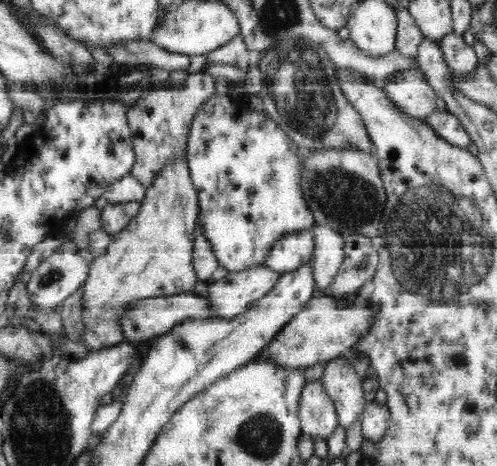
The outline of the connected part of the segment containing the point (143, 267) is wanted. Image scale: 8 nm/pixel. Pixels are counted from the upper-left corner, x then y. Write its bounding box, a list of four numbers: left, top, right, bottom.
[82,158,199,351]

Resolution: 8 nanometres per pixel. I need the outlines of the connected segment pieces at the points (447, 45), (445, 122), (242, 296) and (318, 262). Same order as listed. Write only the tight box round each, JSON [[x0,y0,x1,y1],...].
[[436,32,480,74],[424,111,472,149],[207,265,282,319],[311,224,345,289]]

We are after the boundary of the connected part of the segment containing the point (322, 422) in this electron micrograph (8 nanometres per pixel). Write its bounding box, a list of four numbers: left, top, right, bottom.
[298,380,339,440]

